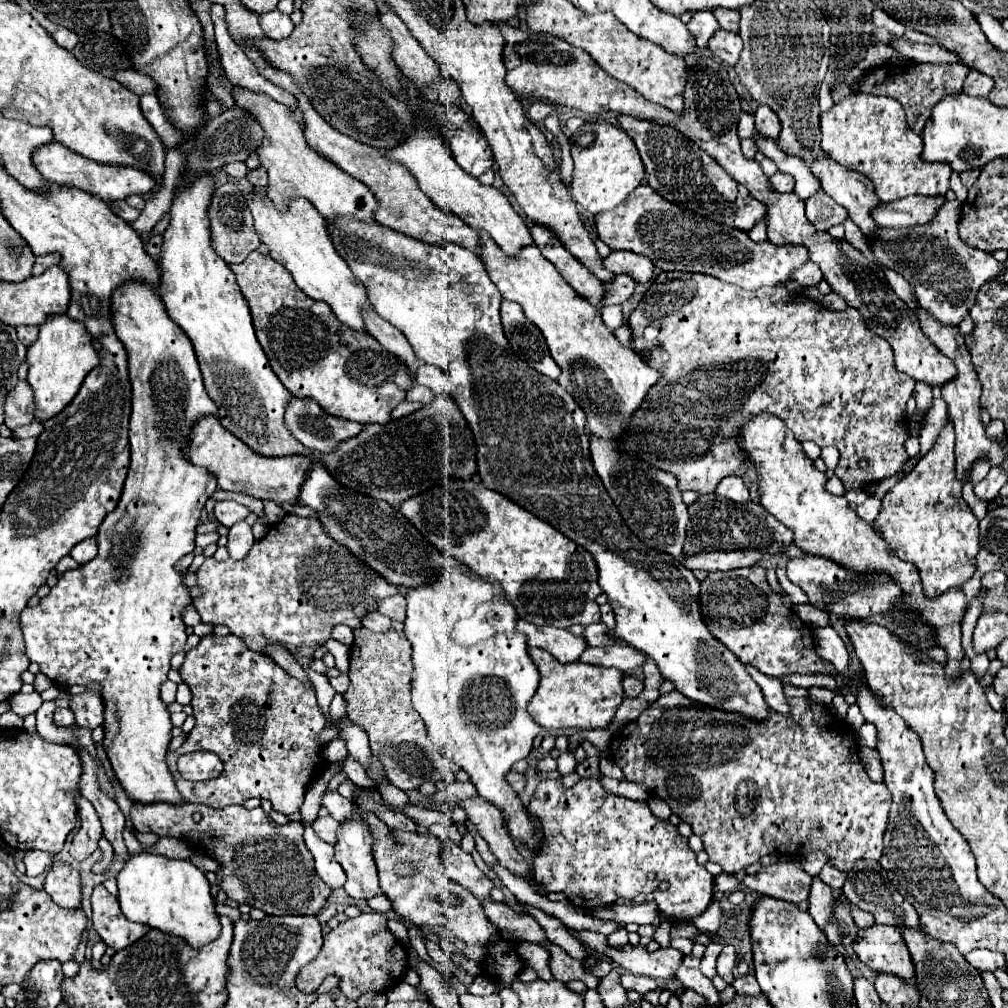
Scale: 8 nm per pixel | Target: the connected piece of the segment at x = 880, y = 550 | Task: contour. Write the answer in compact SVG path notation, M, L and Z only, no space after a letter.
M758 413L750 417L738 429L740 449L748 455L750 465L758 475L758 497L768 513L780 519L788 529L794 531L794 545L810 555L828 557L852 571L872 571L884 569L888 571L904 591L904 607L922 615L922 619L936 629L936 643L948 651L948 663L944 665L948 677L956 677L962 673L960 659L964 657L960 645L960 627L966 613L966 595L960 587L948 589L936 599L928 599L922 591L920 575L912 563L898 559L894 551L888 551L888 545L870 523L858 517L854 509L850 509L846 497L836 497L826 491L826 473L820 473L814 467L814 461L802 451L802 445L796 441L792 431L784 425L782 419L770 413Z

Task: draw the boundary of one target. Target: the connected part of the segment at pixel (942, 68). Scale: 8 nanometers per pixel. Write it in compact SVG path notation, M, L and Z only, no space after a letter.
M918 63L914 67L902 67L902 65L884 65L878 73L866 75L864 83L860 85L862 93L872 95L886 95L892 99L898 99L906 111L908 125L914 133L922 133L924 123L928 121L932 107L946 95L962 93L962 83L968 75L968 67L962 63L950 63L950 65L930 65L930 63Z

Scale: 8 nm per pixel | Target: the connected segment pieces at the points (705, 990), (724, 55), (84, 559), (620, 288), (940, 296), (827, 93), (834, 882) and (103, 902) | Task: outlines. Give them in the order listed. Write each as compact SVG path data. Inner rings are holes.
M680 965L680 969L676 971L676 979L682 983L682 987L700 993L706 999L708 1007L720 1005L720 993L712 985L712 981L700 973L700 969L686 969L684 965Z
M718 29L716 35L712 35L712 39L708 41L708 49L712 51L712 55L722 59L724 63L736 65L742 51L742 39L738 33Z
M94 537L80 541L80 543L70 551L70 555L72 555L80 565L88 563L90 559L94 559L94 557L96 557L96 553L98 553L98 543L96 543L96 539L94 539Z
M616 275L612 285L608 285L604 289L604 303L606 305L612 305L612 303L620 305L620 303L624 303L634 293L636 285L638 283L632 277L628 277L628 275Z
M958 199L948 201L928 225L902 229L882 227L880 235L876 239L870 239L876 259L884 267L900 273L914 287L920 305L946 325L960 325L964 315L968 315L970 307L974 305L978 287L1004 269L1004 263L996 261L986 251L968 247L960 241L960 205L962 203Z
M823 82L819 90L820 115L834 105L834 103L830 101L830 97L832 97L832 85ZM826 105L828 105L828 107L826 107Z
M824 865L824 869L820 871L818 877L820 877L826 885L830 885L832 889L842 887L844 881L846 881L846 873L840 871L840 869L836 869L836 867L830 867L830 865Z
M96 885L92 891L92 925L98 931L100 939L112 947L114 951L120 951L134 941L138 941L142 935L146 935L150 929L142 923L128 921L120 907L118 899L108 893L102 885Z

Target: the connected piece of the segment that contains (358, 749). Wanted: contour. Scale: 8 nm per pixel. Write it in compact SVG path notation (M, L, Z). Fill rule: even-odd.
M346 721L342 735L346 737L346 743L348 743L348 755L352 759L356 759L366 773L370 773L372 753L370 753L370 745L368 745L368 737L366 737L364 729L356 727L352 721Z

